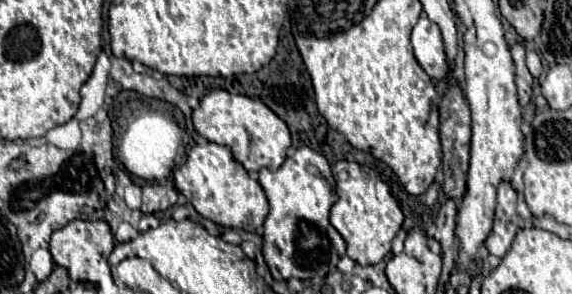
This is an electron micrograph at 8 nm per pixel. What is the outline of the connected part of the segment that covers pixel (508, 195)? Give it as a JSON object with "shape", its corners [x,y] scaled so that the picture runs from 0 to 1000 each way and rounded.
{"shape":[[[874,619],[869,639],[869,701],[860,789],[850,810],[850,844],[857,864],[878,878],[895,830],[906,782],[904,656],[892,619]]]}

